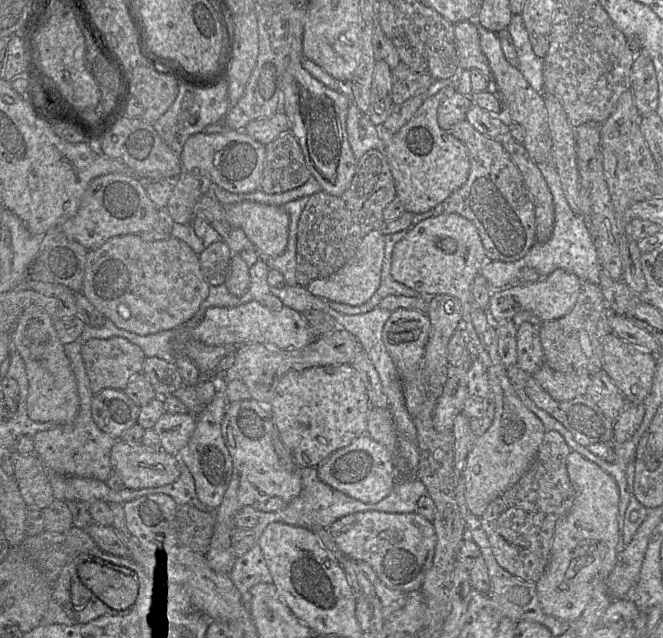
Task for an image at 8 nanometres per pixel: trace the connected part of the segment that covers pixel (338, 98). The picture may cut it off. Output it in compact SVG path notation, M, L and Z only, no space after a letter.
M289 63L283 80L283 112L287 115L291 132L297 138L311 175L319 182L322 191L333 196L342 195L349 187L356 162L347 133L347 111L350 98L325 86L313 77L301 63Z

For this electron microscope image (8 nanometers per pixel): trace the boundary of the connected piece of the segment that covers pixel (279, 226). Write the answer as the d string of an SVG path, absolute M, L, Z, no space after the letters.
M245 201L224 208L228 223L244 231L259 255L277 257L285 251L290 218L282 206Z

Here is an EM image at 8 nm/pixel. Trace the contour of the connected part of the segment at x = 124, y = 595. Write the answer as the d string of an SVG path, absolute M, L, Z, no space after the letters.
M93 561L80 562L77 574L80 581L108 608L122 611L133 605L136 586L126 574Z

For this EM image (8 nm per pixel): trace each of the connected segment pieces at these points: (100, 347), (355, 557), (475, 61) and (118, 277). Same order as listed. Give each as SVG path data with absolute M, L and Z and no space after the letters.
M122 337L91 339L82 345L82 357L94 395L104 389L124 390L129 382L143 372L146 356L143 350Z
M357 512L336 520L328 529L340 551L355 562L369 565L389 589L405 594L421 590L432 566L436 532L433 523L417 513Z
M469 20L453 24L456 39L458 66L463 69L477 69L492 85L493 74L483 54L476 25Z
M138 234L120 235L87 252L82 294L116 327L138 335L156 334L184 325L198 312L209 292L210 285L202 272L199 255L173 236L166 240L144 241Z

